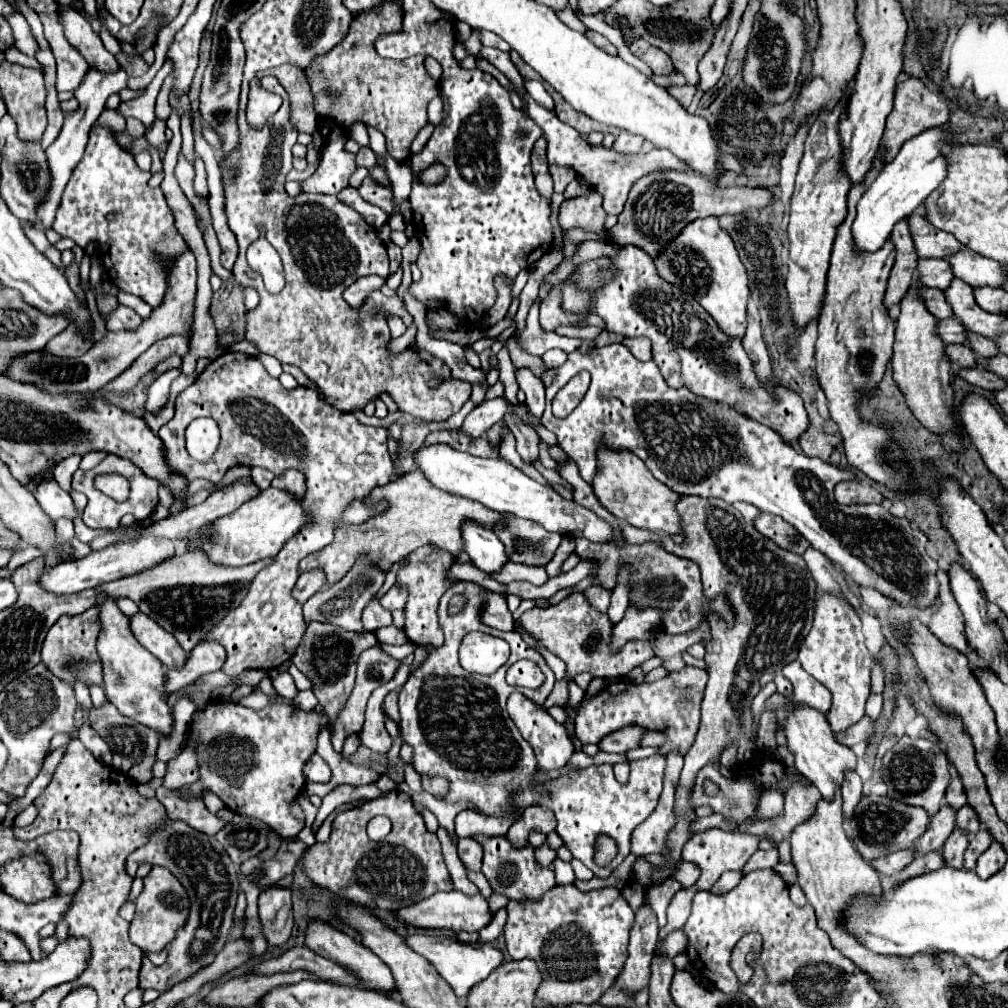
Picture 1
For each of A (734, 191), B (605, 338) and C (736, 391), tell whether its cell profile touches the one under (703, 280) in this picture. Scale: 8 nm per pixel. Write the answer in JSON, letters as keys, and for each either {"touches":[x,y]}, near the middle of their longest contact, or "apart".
{"A":{"touches":[681,230]},"B":"apart","C":{"touches":[693,299]}}

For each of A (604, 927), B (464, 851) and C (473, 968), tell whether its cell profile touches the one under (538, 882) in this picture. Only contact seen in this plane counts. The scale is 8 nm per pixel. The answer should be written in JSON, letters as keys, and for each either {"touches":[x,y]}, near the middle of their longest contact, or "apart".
{"A":{"touches":[531,900]},"B":{"touches":[482,851]},"C":"apart"}

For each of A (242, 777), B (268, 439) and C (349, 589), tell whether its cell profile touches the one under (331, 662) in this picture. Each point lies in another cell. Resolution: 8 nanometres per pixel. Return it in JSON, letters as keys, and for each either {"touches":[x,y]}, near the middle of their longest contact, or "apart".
{"A":{"touches":[325,715]},"B":{"touches":[299,642]},"C":{"touches":[335,625]}}

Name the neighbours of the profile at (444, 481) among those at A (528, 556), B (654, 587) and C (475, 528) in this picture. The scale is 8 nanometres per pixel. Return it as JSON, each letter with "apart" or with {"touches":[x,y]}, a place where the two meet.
{"A":{"touches":[533,521]},"B":{"touches":[590,539]},"C":"apart"}

